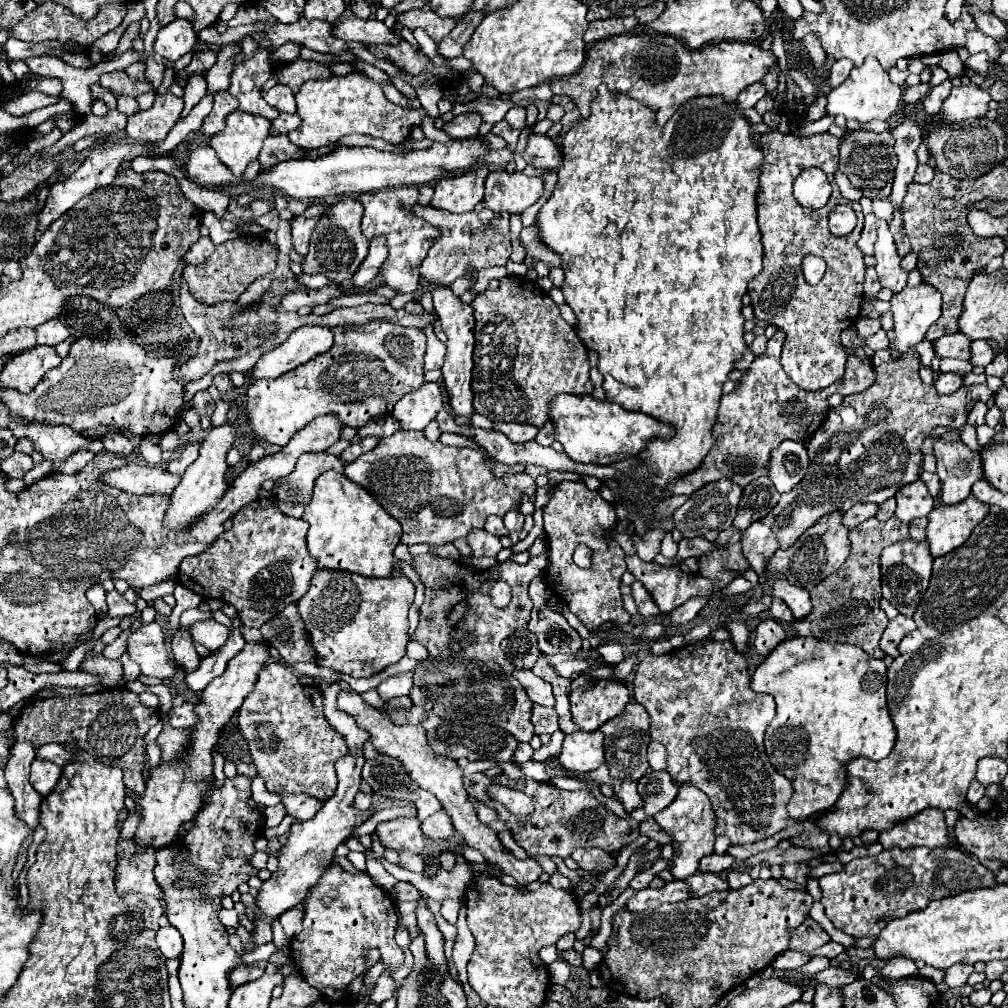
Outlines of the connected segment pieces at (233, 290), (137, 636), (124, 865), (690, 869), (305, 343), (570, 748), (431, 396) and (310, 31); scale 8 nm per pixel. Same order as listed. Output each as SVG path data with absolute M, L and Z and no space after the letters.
M237 236L233 240L219 244L205 264L185 268L183 278L189 284L191 296L195 296L203 304L217 304L237 300L237 296L241 296L253 280L275 270L275 260L277 250L269 240L261 236Z
M157 622L141 626L129 636L127 654L135 660L145 676L157 676L161 680L173 678L183 670L173 658L169 658L169 650L165 646L165 638L161 626Z
M129 840L129 842L119 844L123 854L119 856L119 864L115 868L117 894L119 896L127 892L147 894L147 896L157 898L165 910L167 908L165 894L163 894L163 888L159 888L159 884L155 882L155 874L153 874L155 856L151 856L151 852L147 852L147 856L131 856L131 844L135 842Z
M683 784L683 788L679 788L679 794L673 800L673 804L669 804L663 812L655 814L653 820L665 832L669 832L669 836L673 838L673 848L675 848L677 856L673 854L671 874L675 876L675 880L685 880L687 876L695 874L699 870L699 860L703 856L713 854L715 814L711 812L711 802L707 800L707 796L703 796L703 792L699 792L695 786Z
M301 326L295 332L291 332L291 336L283 344L279 344L277 348L265 352L259 358L259 362L253 366L255 372L253 372L251 382L261 380L261 378L279 378L281 374L285 374L285 372L313 360L321 352L327 352L327 348L331 348L331 344L333 344L333 334L331 334L331 330L327 326Z
M573 732L563 740L563 748L559 754L559 762L563 768L573 772L591 772L605 762L603 754L603 734L595 732Z
M425 382L415 392L405 394L393 408L403 430L423 430L443 408L443 390L439 382Z
M299 18L295 24L277 24L267 28L267 38L275 48L285 42L297 42L321 54L341 54L345 50L343 40L335 40L331 36L331 24L323 20L307 20Z

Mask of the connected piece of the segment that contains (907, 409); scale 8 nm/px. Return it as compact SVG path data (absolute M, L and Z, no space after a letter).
M889 348L873 354L877 382L871 388L867 388L865 392L845 396L841 406L837 406L829 412L829 416L825 418L825 422L821 424L821 428L815 432L813 440L807 446L809 470L807 470L807 476L795 486L797 490L793 490L789 494L781 494L777 506L765 518L757 520L743 532L743 536L741 536L743 554L751 562L757 576L761 576L765 572L767 560L779 548L785 550L791 544L795 544L795 540L799 540L799 536L807 528L811 528L815 522L819 522L823 516L833 514L833 512L847 512L853 504L861 504L861 502L881 504L887 498L895 496L897 490L903 488L905 484L915 482L919 478L919 470L921 470L921 462L923 462L921 444L929 436L929 432L935 426L953 426L953 428L963 426L967 422L967 406L971 402L979 402L979 400L987 402L989 398L993 398L993 392L987 384L963 386L957 392L953 392L951 396L939 394L933 384L925 386L921 382L919 372L917 372L919 364L921 364L921 358L915 348L909 348L907 352L903 352L899 356L893 356L889 352Z

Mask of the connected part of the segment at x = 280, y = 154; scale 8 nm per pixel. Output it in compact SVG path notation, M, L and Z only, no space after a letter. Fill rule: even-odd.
M267 136L261 152L259 152L259 162L263 168L275 166L281 160L299 160L305 156L307 150L295 146L287 136Z

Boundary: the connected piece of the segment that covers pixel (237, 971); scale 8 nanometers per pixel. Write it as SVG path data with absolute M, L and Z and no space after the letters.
M245 962L235 966L233 970L229 970L229 986L231 986L231 990L235 990L237 986L241 986L245 982L251 982L255 978L259 978L259 968L245 966Z

